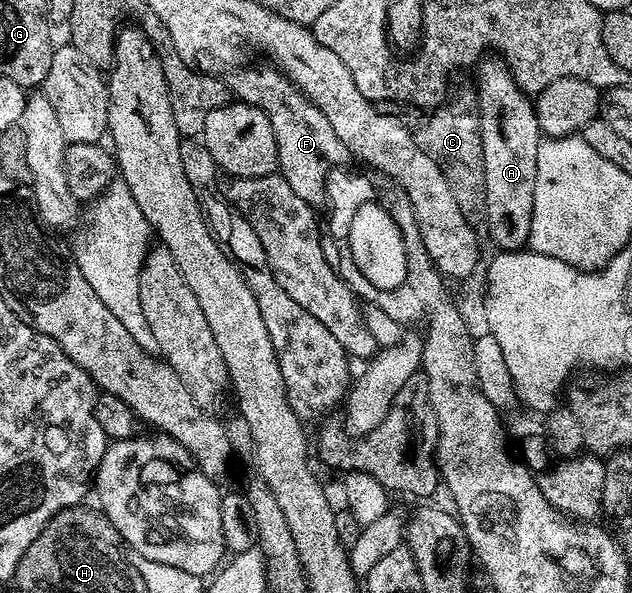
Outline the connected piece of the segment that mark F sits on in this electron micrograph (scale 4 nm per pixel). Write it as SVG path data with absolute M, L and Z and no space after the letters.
M279 68L272 69L240 69L233 77L227 78L228 88L241 102L256 105L269 117L277 137L277 159L279 161L279 176L294 187L294 192L313 207L325 204L325 189L328 175L333 167L343 166L344 160L349 160L347 147L334 135L334 127L318 111L318 107L308 97L305 97L285 73Z

